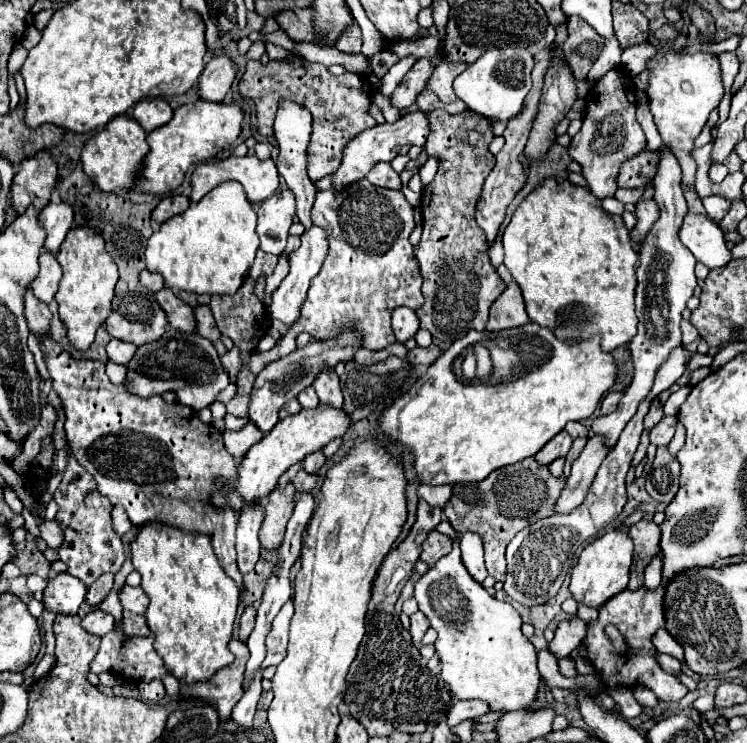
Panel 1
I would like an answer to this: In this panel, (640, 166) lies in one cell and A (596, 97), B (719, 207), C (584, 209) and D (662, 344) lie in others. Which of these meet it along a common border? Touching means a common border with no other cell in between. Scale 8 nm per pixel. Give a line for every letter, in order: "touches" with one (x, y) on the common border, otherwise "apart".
A: touches (623, 163)
B: apart
C: apart
D: touches (657, 165)

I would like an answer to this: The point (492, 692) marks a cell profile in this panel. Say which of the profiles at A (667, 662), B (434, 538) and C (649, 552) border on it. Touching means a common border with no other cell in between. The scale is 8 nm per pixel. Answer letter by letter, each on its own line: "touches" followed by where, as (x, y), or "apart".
A: apart
B: touches (443, 555)
C: apart

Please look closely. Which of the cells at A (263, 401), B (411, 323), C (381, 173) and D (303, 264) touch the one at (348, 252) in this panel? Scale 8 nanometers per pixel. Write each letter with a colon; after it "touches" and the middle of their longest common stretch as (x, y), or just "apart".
A: touches (341, 327)
B: touches (391, 315)
C: touches (381, 186)
D: touches (317, 273)

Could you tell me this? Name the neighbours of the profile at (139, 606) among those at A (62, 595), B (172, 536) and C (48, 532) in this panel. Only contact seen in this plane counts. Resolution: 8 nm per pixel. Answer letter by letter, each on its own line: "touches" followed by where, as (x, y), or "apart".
A: apart
B: touches (147, 596)
C: apart

